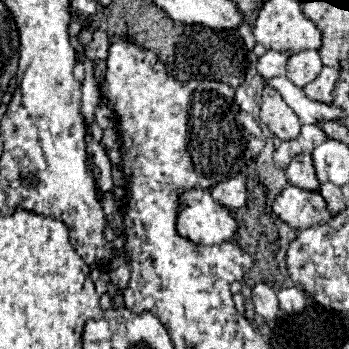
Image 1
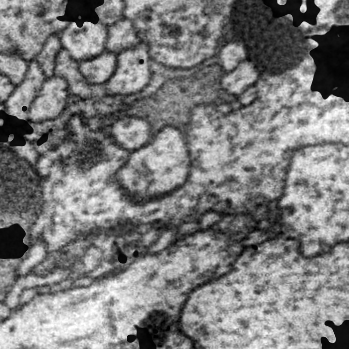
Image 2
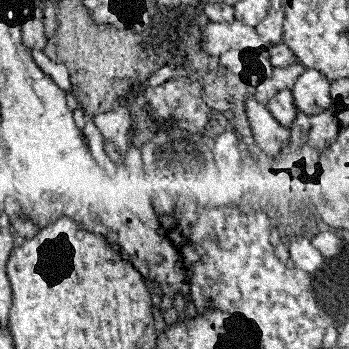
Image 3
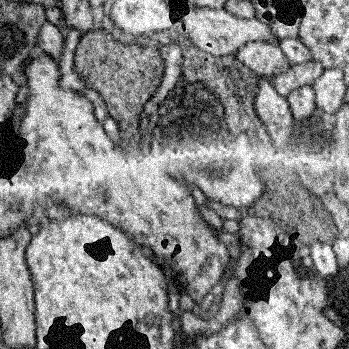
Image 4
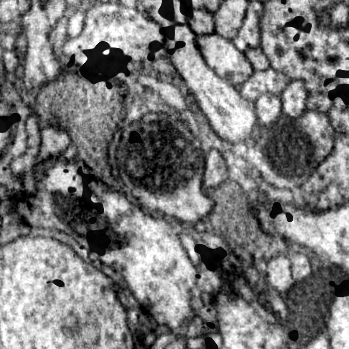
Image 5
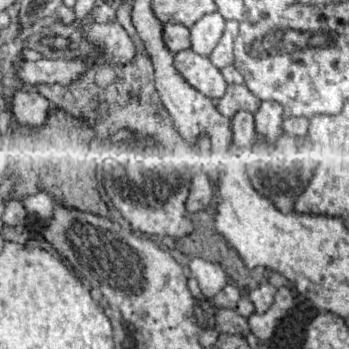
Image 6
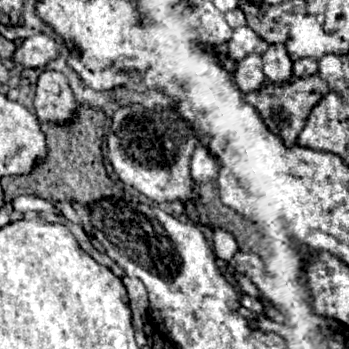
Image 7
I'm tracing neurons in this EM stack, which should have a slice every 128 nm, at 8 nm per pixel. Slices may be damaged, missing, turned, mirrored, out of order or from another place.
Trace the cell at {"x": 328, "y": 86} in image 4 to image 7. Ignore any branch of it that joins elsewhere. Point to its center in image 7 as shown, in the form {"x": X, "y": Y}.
{"x": 277, "y": 66}

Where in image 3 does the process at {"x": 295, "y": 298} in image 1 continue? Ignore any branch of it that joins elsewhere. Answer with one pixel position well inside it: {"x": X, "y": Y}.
{"x": 330, "y": 247}

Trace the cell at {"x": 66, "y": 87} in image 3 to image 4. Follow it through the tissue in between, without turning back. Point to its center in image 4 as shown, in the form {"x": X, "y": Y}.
{"x": 50, "y": 40}

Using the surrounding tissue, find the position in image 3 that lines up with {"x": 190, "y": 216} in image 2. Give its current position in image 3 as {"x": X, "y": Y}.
{"x": 165, "y": 215}

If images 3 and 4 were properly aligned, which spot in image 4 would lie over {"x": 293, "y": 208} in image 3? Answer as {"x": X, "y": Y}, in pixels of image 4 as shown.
{"x": 316, "y": 210}

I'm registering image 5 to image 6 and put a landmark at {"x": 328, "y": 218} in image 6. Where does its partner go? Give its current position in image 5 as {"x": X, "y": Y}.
{"x": 337, "y": 195}

